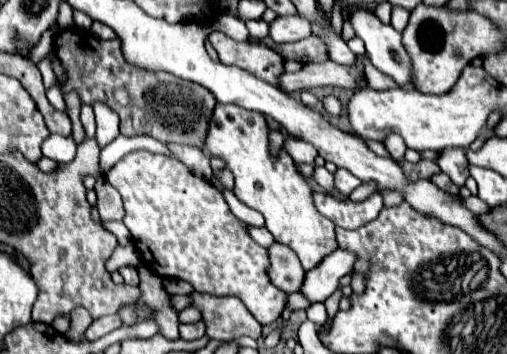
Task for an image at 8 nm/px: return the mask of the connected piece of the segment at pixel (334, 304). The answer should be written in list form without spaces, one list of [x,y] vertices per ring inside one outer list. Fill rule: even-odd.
[[[339,288],[324,302],[328,313],[328,319],[323,327],[327,327],[327,325],[329,325],[329,323],[331,322],[331,317],[333,317],[333,315],[335,315],[337,311],[339,311],[339,299],[341,299],[342,296],[342,291]]]

